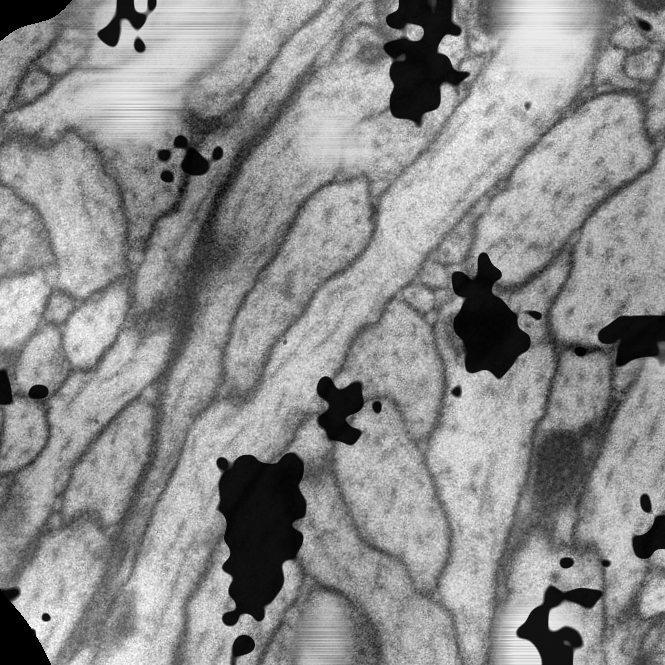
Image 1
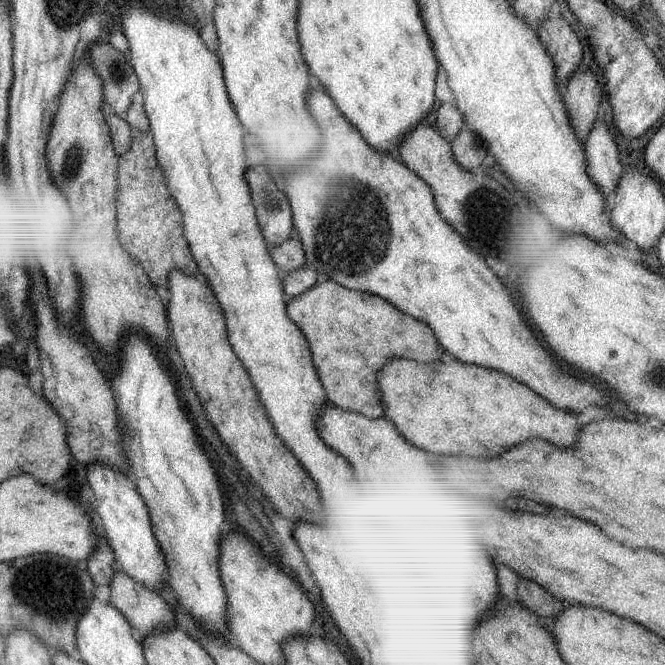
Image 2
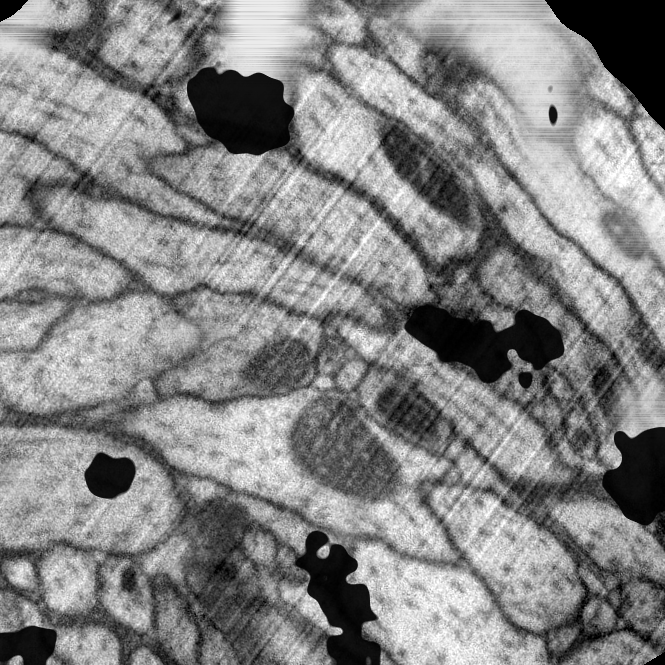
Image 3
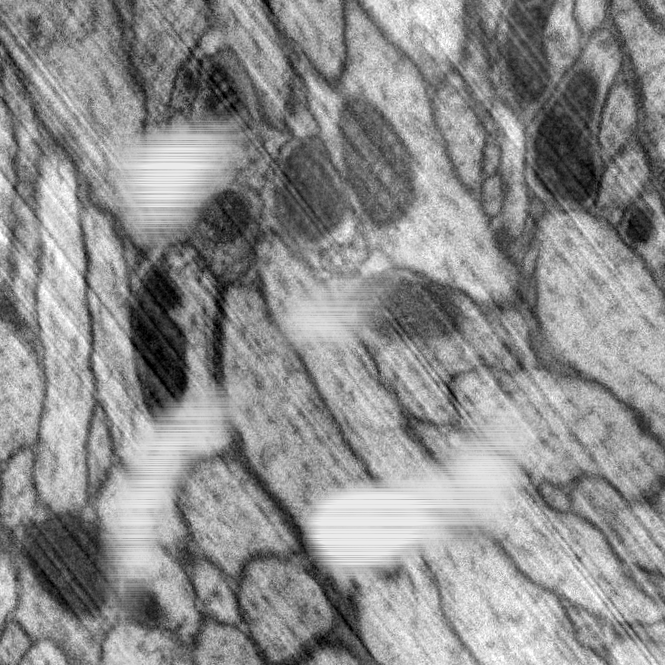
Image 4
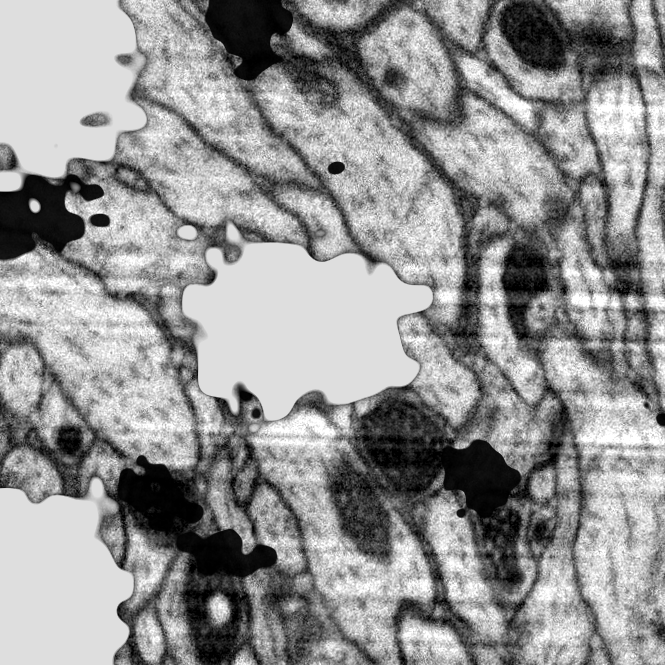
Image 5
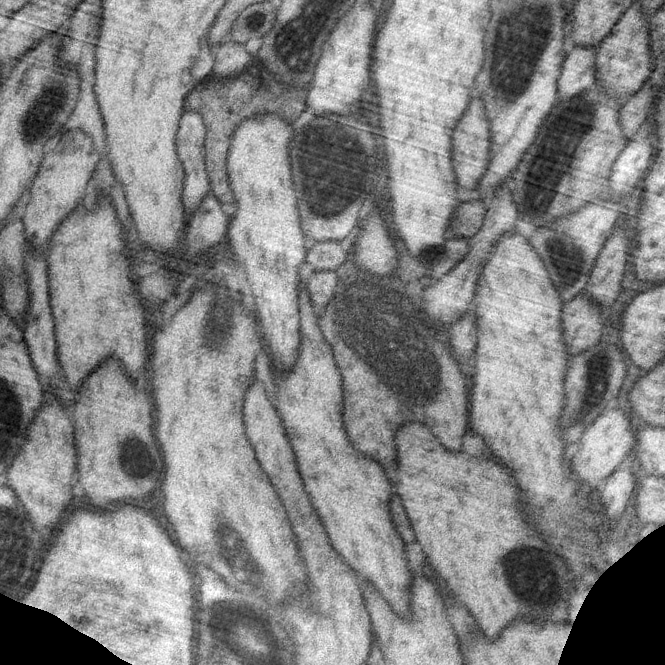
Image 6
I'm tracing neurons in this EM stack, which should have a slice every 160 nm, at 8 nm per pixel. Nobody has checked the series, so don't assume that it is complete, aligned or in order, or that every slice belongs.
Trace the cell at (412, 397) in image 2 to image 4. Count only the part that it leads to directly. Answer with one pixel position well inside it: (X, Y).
(557, 428)

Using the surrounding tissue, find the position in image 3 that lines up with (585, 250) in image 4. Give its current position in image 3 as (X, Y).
(151, 521)

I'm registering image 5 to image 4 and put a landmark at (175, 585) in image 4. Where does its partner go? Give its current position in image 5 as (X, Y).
(497, 46)

